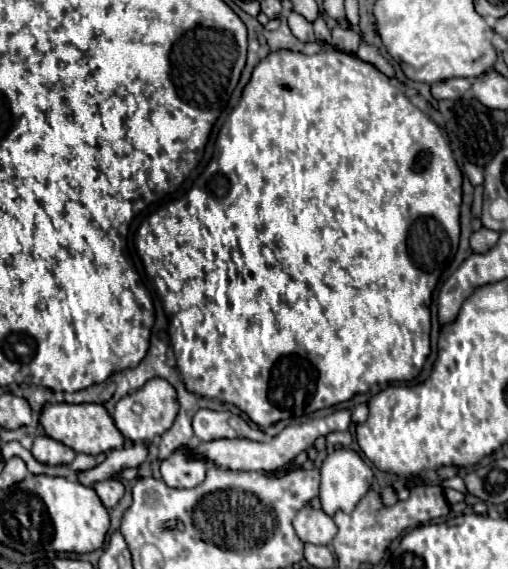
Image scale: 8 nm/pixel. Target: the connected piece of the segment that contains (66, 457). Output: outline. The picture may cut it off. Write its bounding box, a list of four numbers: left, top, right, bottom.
[31,436,75,466]

